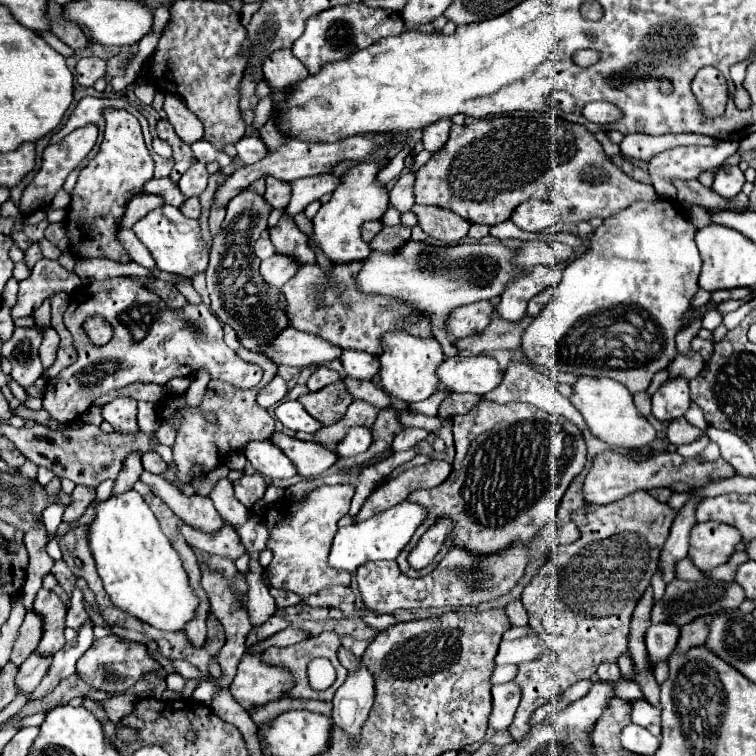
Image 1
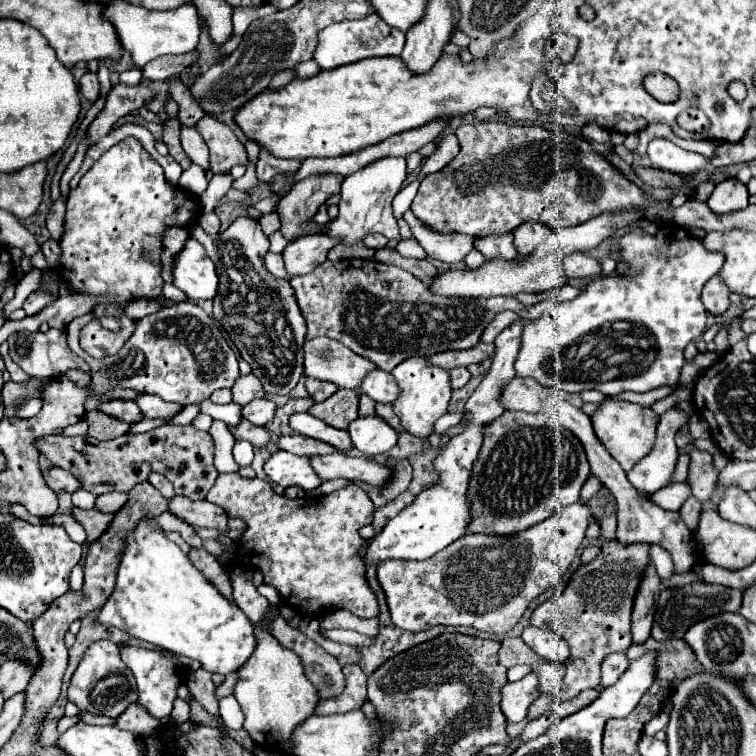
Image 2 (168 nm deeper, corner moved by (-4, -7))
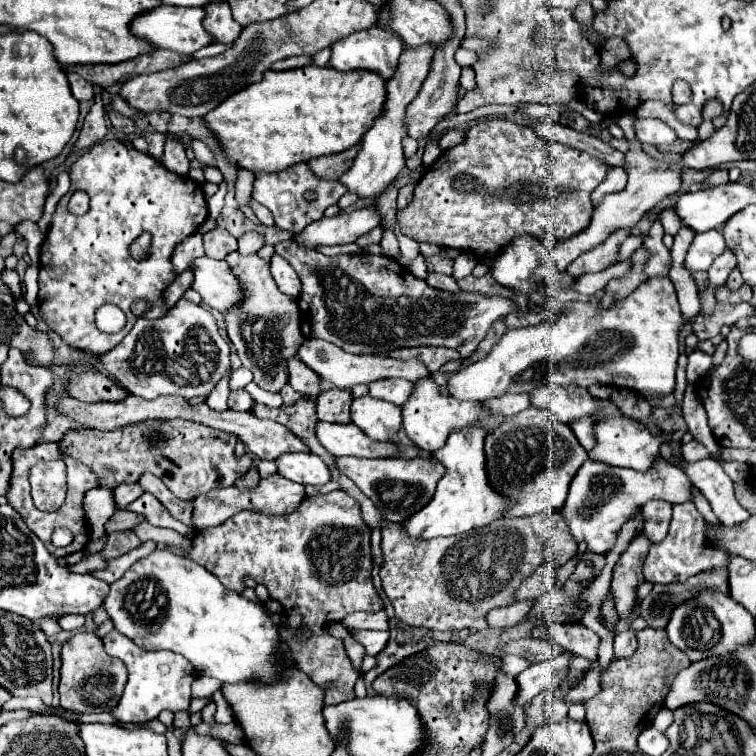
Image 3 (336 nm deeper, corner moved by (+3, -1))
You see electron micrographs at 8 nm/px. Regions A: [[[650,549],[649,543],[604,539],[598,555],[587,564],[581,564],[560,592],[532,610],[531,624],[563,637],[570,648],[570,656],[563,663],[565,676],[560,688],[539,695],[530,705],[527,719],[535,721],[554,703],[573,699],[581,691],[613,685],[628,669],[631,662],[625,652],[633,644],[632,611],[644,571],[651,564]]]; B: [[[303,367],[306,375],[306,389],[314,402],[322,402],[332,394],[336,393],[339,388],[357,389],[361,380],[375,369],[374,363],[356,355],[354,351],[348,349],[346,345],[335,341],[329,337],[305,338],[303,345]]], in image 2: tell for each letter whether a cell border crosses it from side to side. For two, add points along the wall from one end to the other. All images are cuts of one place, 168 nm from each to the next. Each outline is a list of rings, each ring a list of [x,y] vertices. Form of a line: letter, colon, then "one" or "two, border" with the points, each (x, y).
A: two, border (624, 653), (610, 652), (601, 661), (598, 684), (600, 686)
B: two, border (307, 378), (312, 377), (331, 381), (339, 387)

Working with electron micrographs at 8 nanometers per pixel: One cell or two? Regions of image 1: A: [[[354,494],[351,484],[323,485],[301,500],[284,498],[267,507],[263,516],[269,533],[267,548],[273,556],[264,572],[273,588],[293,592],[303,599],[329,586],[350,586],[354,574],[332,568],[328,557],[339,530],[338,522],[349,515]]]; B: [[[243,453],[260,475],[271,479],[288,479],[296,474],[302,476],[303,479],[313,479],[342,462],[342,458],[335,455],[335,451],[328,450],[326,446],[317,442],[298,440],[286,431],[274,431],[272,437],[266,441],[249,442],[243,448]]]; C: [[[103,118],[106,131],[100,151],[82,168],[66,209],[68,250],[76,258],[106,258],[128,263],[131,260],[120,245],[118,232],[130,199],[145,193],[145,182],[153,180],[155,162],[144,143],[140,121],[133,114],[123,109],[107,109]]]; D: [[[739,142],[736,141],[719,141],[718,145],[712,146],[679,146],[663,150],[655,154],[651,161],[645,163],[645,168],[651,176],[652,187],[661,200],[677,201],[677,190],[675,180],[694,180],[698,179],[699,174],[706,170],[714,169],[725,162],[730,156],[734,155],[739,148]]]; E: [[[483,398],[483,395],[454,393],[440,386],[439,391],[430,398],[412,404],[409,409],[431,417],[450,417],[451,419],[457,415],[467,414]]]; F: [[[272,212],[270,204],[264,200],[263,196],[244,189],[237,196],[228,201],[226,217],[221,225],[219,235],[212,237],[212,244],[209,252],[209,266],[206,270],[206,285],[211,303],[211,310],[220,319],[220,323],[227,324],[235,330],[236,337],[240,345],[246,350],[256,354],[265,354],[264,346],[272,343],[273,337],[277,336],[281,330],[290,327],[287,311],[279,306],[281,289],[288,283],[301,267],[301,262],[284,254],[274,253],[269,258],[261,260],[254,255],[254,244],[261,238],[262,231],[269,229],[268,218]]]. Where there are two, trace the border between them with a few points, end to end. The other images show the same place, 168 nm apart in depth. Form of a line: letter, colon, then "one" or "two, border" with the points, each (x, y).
A: one
B: two, border (269, 438), (294, 464), (298, 473)
C: one
D: one
E: two, border (451, 393), (439, 404), (439, 416)
F: two, border (261, 260), (259, 265), (260, 276), (270, 286), (280, 289)

